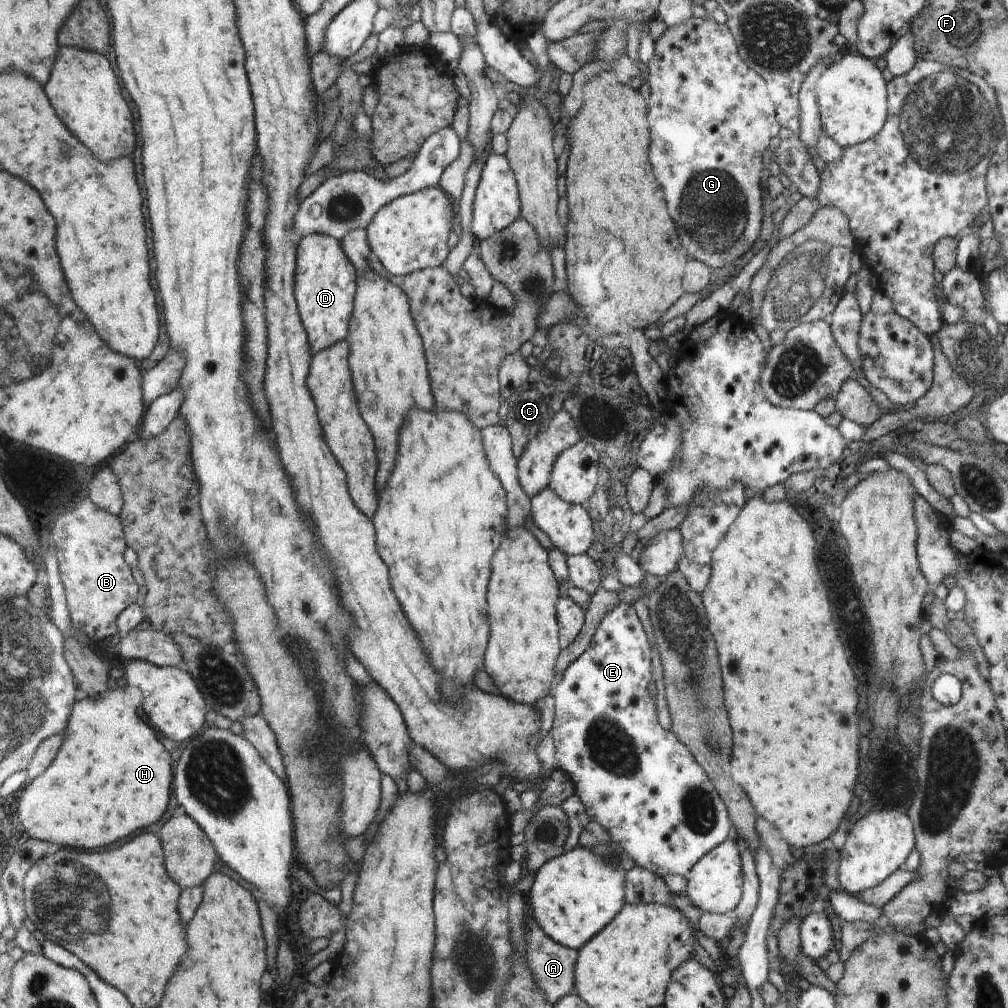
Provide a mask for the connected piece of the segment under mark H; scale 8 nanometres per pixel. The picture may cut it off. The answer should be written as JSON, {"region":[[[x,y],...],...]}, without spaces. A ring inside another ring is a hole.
{"region":[[[120,683],[102,700],[82,694],[73,706],[65,743],[54,764],[22,788],[18,812],[30,838],[58,843],[63,847],[98,850],[112,846],[138,830],[150,828],[164,818],[176,785],[172,753],[158,740],[160,733],[150,725],[147,717],[124,700],[124,683]]]}

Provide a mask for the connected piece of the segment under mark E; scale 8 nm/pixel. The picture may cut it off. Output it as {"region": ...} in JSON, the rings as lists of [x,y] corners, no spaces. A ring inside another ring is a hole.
{"region":[[[627,603],[616,605],[600,621],[594,633],[590,646],[572,663],[562,674],[562,680],[556,684],[552,691],[555,700],[555,717],[553,726],[549,731],[554,741],[555,760],[557,768],[567,772],[573,781],[575,794],[585,805],[589,817],[601,824],[611,836],[611,840],[620,844],[624,852],[632,858],[636,867],[653,872],[656,876],[664,878],[666,875],[680,875],[685,877],[693,866],[705,856],[712,852],[722,842],[728,840],[733,833],[733,821],[729,814],[724,799],[718,794],[712,779],[706,774],[701,763],[693,757],[692,751],[671,730],[666,730],[659,720],[656,720],[656,703],[650,696],[648,682],[652,682],[652,650],[648,644],[648,638],[642,630],[642,624],[634,612],[634,607]]]}

